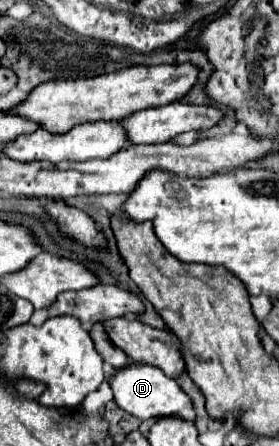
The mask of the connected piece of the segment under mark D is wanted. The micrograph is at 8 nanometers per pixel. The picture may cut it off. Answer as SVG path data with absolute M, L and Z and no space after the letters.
M131 361L129 367L123 369L115 369L115 373L109 379L111 391L113 391L113 399L115 403L127 411L129 415L137 417L137 419L159 419L159 417L183 417L187 421L195 419L195 411L191 405L191 399L183 393L183 389L169 379L161 369L147 365L147 363L135 363Z

